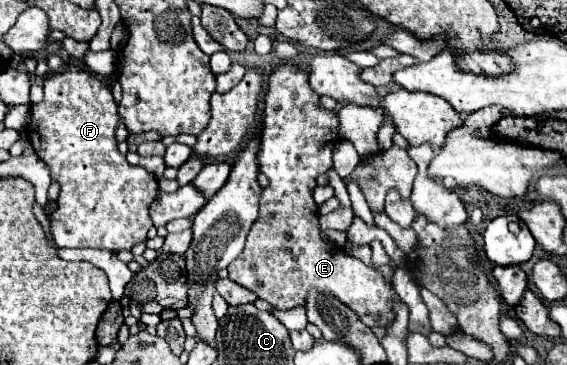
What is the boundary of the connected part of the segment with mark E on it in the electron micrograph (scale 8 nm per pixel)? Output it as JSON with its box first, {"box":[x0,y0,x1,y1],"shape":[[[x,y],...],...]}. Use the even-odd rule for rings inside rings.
{"box":[229,62,397,326],"shape":[[[281,62],[279,68],[269,78],[269,92],[265,96],[265,120],[263,120],[263,132],[261,132],[261,148],[259,148],[259,170],[265,172],[269,178],[269,186],[261,192],[261,208],[259,218],[253,222],[245,250],[239,254],[235,262],[229,264],[229,278],[243,288],[257,294],[257,298],[267,300],[273,308],[287,310],[299,304],[305,304],[305,298],[311,290],[317,290],[319,294],[329,294],[337,300],[341,300],[351,310],[359,310],[359,320],[367,326],[385,326],[393,316],[393,298],[397,298],[391,284],[383,280],[379,272],[365,266],[361,260],[345,254],[341,248],[323,242],[319,238],[319,226],[317,226],[317,204],[313,200],[313,188],[317,186],[315,180],[325,174],[327,168],[331,168],[333,160],[333,148],[339,142],[335,136],[337,118],[335,112],[319,110],[317,108],[319,96],[309,88],[307,72],[295,68],[289,62]]]}

